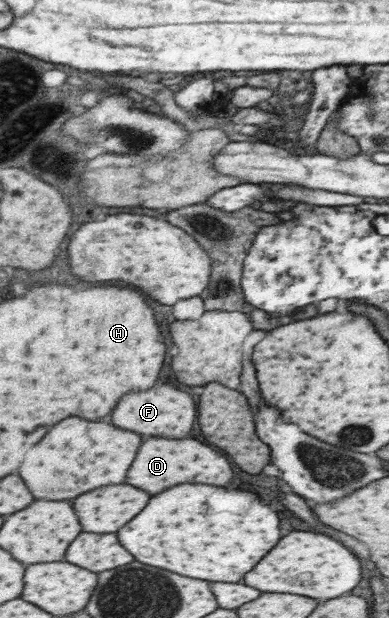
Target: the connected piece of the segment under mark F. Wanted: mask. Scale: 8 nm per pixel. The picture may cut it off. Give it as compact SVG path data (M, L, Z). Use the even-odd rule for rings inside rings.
M168 384L160 388L152 388L146 392L132 392L118 402L118 410L114 410L114 426L122 426L122 430L134 430L140 436L164 436L164 438L184 438L192 430L196 420L196 404L194 400Z

